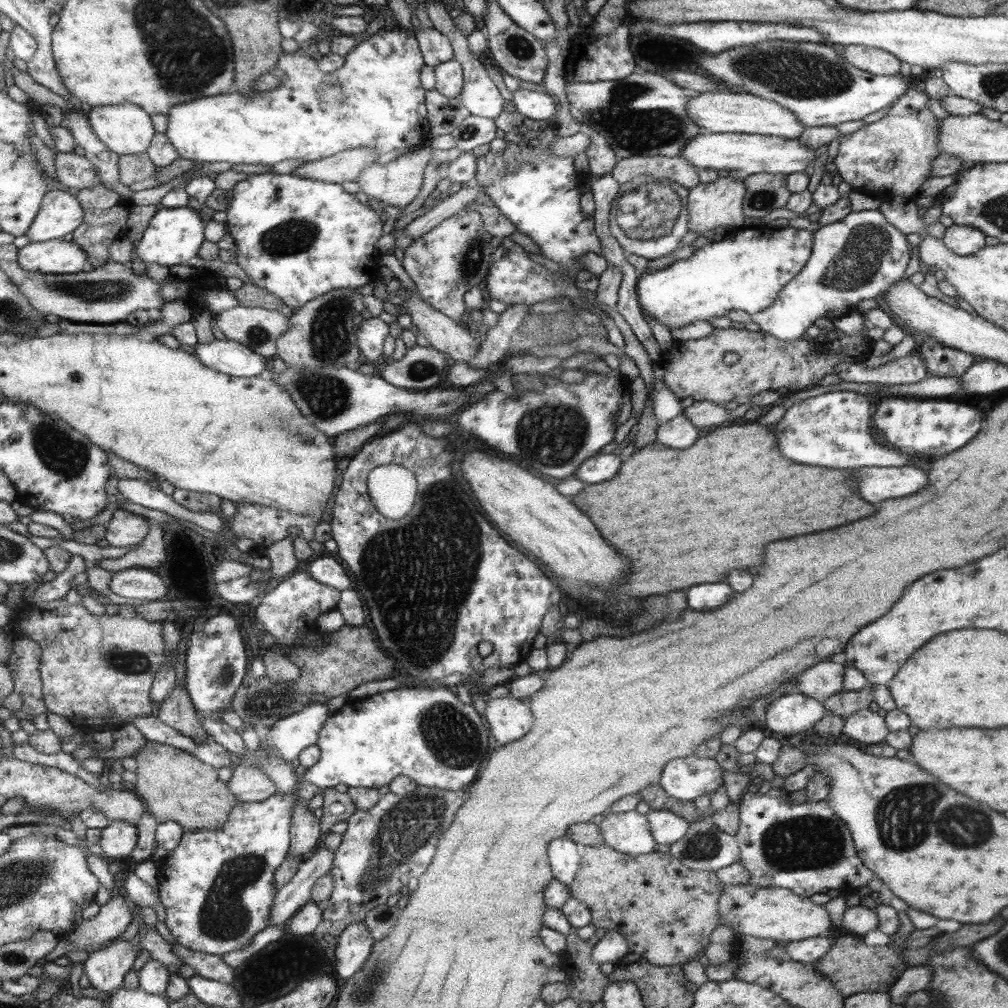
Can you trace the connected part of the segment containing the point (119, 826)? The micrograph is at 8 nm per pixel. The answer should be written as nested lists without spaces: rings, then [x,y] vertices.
[[[111,821],[102,829],[99,844],[110,860],[126,859],[138,846],[138,828],[128,822]]]

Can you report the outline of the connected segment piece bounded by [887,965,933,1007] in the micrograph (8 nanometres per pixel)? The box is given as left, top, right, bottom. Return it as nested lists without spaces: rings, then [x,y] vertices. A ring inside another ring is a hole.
[[[926,965],[908,967],[891,986],[887,992],[890,995],[890,1002],[896,1006],[905,1007],[905,1002],[919,990],[925,990],[933,982],[933,968]]]

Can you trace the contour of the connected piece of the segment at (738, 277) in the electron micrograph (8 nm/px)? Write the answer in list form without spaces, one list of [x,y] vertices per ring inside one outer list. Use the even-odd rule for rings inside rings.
[[[786,227],[737,228],[736,236],[706,244],[686,260],[638,276],[636,294],[641,312],[647,312],[668,329],[724,317],[730,311],[754,314],[766,310],[810,259],[813,232]]]

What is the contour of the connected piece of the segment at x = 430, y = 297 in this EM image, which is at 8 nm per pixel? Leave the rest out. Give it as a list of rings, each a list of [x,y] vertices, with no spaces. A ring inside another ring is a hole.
[[[459,211],[444,222],[418,238],[404,252],[402,266],[416,283],[419,295],[427,303],[454,321],[461,321],[468,310],[464,293],[473,286],[485,288],[488,271],[492,265],[490,234],[482,228],[482,218],[476,212]]]

